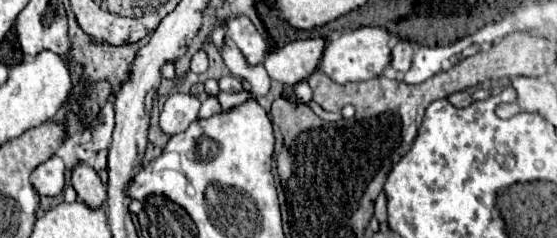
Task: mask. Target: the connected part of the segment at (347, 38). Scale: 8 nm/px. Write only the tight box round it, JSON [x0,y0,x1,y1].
[319,27,391,83]

